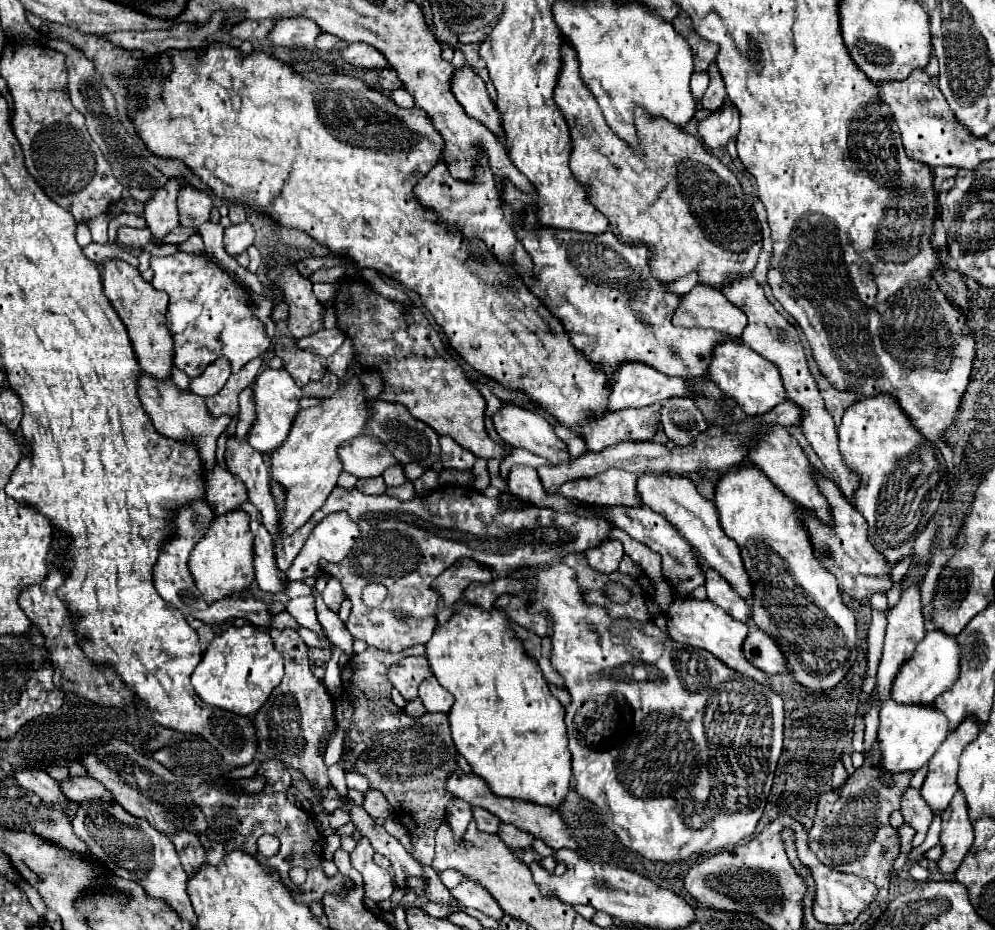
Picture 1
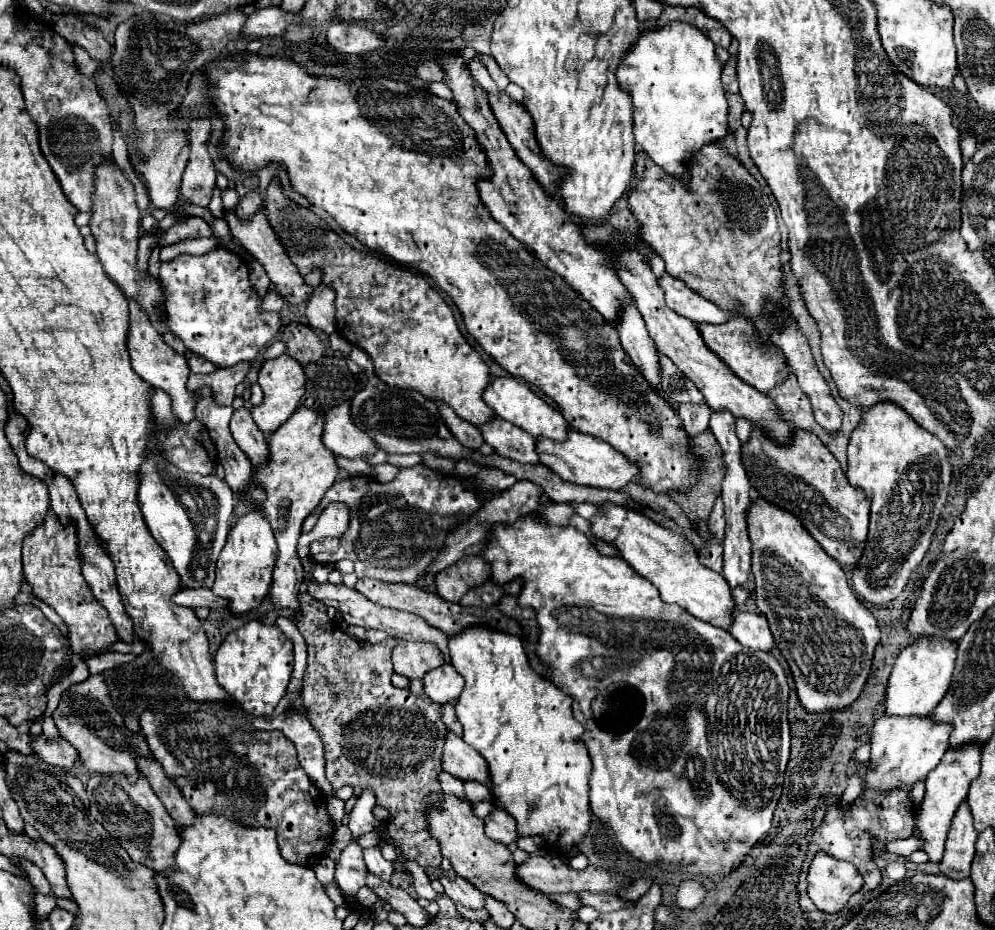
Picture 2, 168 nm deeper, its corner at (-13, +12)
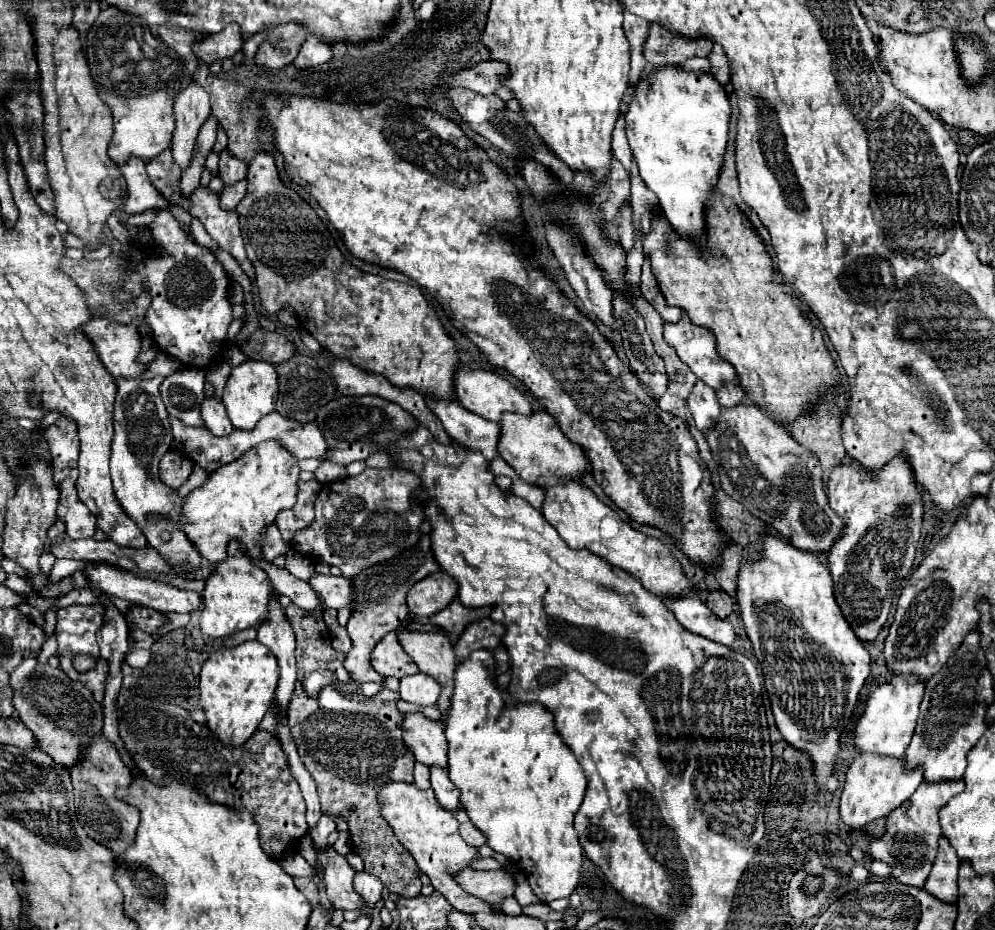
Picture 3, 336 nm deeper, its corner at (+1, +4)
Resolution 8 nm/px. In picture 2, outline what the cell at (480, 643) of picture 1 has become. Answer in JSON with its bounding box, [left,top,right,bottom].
[449,626,591,862]

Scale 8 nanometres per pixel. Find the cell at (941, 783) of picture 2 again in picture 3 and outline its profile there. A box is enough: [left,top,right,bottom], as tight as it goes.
[869,780,963,886]

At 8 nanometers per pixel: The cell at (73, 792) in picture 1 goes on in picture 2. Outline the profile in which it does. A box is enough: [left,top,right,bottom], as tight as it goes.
[29,734,77,770]

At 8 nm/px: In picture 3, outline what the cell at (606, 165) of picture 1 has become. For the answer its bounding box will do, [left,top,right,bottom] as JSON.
[643,190,839,416]

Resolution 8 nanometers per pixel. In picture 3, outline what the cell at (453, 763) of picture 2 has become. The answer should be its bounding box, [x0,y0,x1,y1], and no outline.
[405,714,449,768]

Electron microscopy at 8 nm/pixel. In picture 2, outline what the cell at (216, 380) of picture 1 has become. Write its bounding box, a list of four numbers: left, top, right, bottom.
[185,350,217,374]

